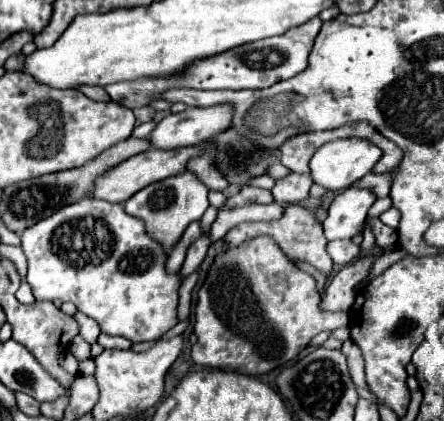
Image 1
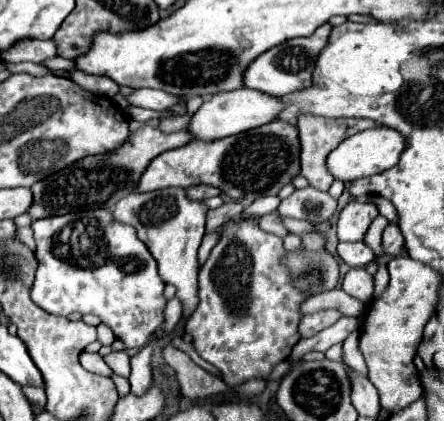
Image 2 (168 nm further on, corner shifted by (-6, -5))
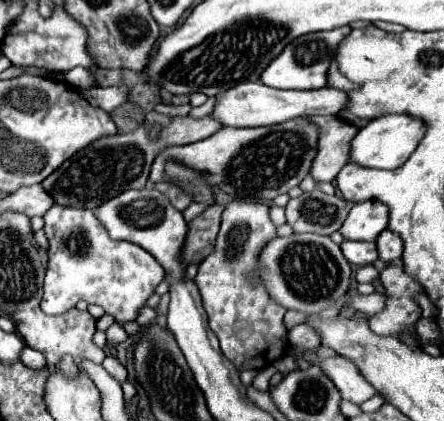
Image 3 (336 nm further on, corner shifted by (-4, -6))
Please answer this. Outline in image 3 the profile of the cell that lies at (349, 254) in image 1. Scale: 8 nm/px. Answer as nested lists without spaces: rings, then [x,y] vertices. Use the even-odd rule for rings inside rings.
[[[344,241],[342,251],[344,251],[346,259],[358,267],[370,265],[378,259],[378,249],[376,249],[376,243],[372,243],[372,241],[370,243],[368,241]]]

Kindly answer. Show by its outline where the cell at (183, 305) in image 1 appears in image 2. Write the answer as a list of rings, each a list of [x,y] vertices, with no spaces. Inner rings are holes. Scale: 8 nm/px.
[[[160,338],[148,342],[136,356],[130,358],[130,384],[132,384],[132,392],[134,394],[144,394],[150,386],[150,376],[152,376],[152,368],[150,368],[150,362],[152,362],[152,350],[156,346]]]

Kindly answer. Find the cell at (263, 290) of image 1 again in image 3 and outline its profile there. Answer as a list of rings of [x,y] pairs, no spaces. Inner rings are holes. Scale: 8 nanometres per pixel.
[[[234,199],[234,201],[226,203],[224,211],[222,211],[220,233],[216,239],[216,251],[200,263],[198,275],[194,277],[194,283],[200,291],[202,305],[206,309],[208,321],[210,321],[210,329],[218,335],[220,349],[226,355],[226,359],[230,359],[240,371],[266,369],[268,365],[272,365],[278,357],[282,357],[286,353],[286,345],[288,345],[288,331],[284,327],[286,309],[270,303],[266,289],[262,285],[252,285],[244,275],[246,271],[258,267],[258,251],[262,249],[262,245],[266,245],[268,239],[272,239],[276,235],[276,227],[274,227],[268,211],[270,211],[270,207],[262,201]]]

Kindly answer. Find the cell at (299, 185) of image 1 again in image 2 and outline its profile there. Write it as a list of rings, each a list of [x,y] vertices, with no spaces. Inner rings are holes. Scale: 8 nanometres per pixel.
[[[308,186],[302,190],[294,190],[288,198],[284,198],[278,206],[278,212],[282,216],[308,220],[310,224],[318,226],[334,216],[336,200],[328,192]]]

